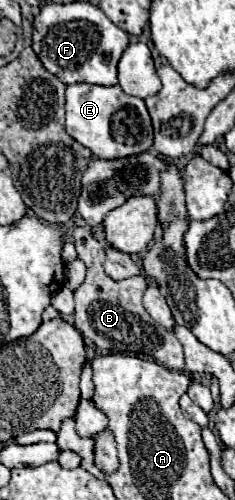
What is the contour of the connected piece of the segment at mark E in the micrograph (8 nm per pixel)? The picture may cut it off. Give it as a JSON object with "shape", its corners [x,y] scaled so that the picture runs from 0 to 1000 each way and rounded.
{"shape":[[[289,170],[281,174],[281,262],[426,318],[545,314],[647,294],[647,246],[604,198],[536,190],[511,170]]]}

